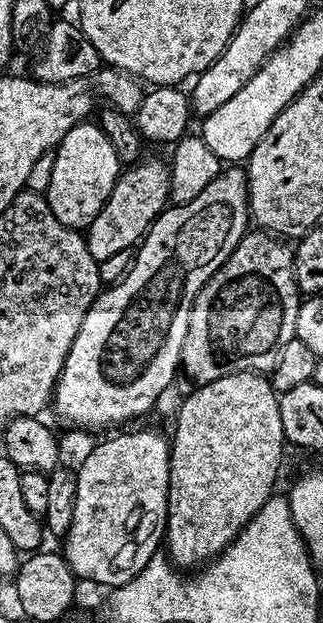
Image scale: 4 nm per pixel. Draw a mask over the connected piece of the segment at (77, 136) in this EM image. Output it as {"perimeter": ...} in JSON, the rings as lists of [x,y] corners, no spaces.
{"perimeter":[[[82,123],[71,127],[67,135],[63,135],[60,145],[54,152],[54,170],[51,171],[50,187],[47,200],[55,219],[67,227],[84,231],[103,211],[103,203],[111,195],[123,162],[117,157],[111,140],[103,133],[97,123]]]}

